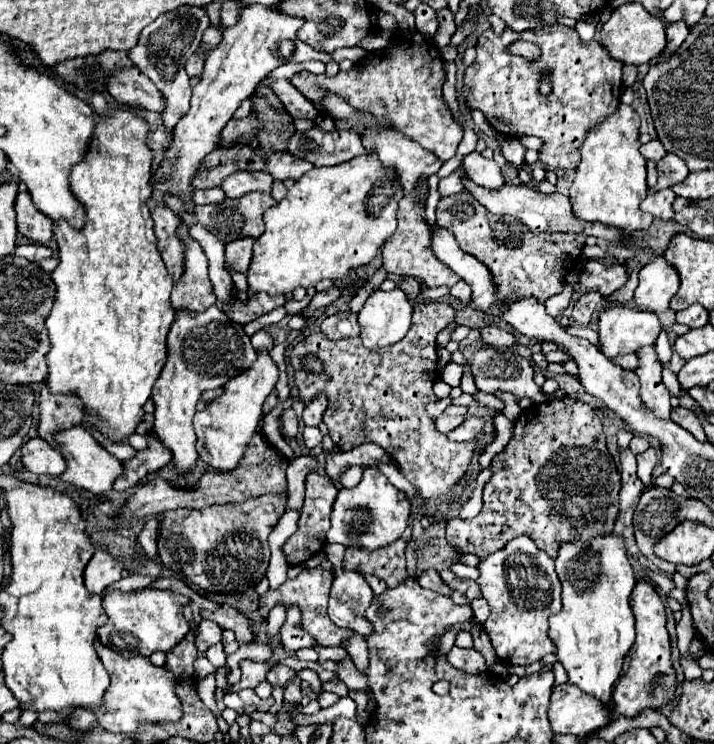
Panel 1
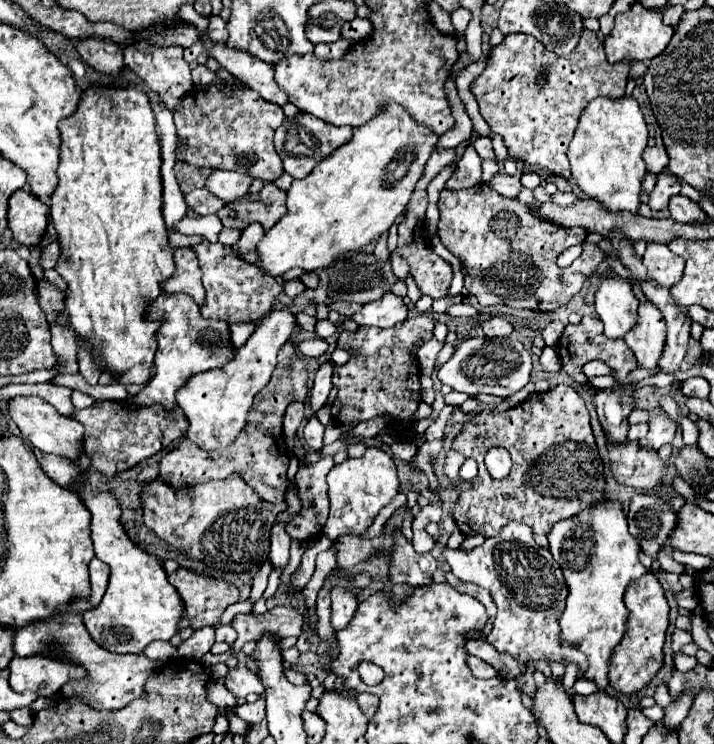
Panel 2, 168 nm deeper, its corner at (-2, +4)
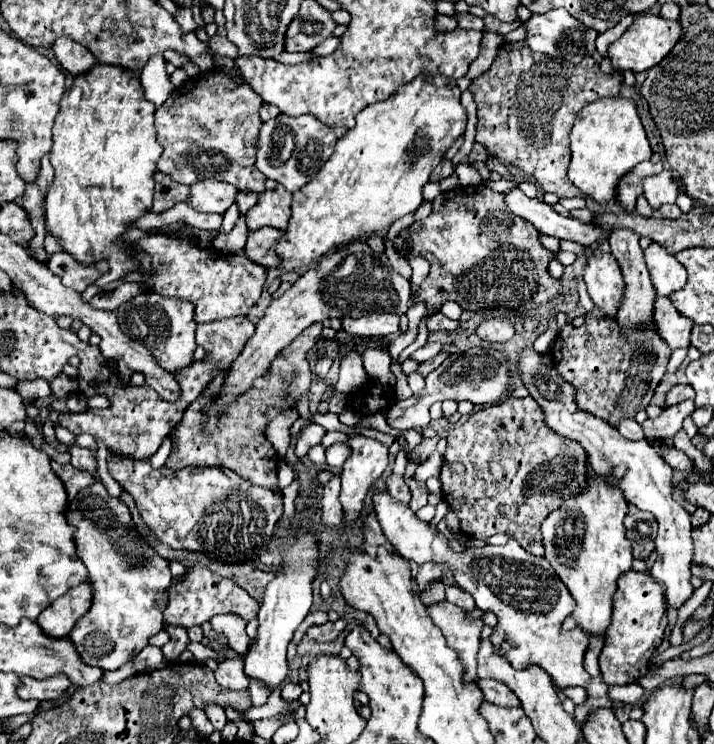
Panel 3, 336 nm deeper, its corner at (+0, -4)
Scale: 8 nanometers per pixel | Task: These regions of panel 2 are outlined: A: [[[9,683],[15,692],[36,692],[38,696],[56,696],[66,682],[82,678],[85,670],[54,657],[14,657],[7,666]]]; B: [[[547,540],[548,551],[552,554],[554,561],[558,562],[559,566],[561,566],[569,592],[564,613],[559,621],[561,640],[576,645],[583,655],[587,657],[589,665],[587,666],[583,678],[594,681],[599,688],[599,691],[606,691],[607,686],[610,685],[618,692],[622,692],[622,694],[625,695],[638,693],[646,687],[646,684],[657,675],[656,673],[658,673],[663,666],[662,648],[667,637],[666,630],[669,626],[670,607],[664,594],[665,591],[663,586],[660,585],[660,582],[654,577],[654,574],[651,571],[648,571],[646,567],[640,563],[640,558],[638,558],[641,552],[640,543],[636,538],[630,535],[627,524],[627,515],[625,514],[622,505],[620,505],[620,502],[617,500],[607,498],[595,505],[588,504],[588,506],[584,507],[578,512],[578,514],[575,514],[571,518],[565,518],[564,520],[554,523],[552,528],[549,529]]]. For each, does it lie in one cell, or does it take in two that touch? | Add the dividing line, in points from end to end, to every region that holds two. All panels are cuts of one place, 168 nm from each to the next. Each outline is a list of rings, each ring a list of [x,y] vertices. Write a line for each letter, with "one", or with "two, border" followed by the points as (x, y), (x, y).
A: one
B: two, border (647, 571), (633, 579), (623, 591), (627, 618), (623, 635), (608, 658), (609, 684)

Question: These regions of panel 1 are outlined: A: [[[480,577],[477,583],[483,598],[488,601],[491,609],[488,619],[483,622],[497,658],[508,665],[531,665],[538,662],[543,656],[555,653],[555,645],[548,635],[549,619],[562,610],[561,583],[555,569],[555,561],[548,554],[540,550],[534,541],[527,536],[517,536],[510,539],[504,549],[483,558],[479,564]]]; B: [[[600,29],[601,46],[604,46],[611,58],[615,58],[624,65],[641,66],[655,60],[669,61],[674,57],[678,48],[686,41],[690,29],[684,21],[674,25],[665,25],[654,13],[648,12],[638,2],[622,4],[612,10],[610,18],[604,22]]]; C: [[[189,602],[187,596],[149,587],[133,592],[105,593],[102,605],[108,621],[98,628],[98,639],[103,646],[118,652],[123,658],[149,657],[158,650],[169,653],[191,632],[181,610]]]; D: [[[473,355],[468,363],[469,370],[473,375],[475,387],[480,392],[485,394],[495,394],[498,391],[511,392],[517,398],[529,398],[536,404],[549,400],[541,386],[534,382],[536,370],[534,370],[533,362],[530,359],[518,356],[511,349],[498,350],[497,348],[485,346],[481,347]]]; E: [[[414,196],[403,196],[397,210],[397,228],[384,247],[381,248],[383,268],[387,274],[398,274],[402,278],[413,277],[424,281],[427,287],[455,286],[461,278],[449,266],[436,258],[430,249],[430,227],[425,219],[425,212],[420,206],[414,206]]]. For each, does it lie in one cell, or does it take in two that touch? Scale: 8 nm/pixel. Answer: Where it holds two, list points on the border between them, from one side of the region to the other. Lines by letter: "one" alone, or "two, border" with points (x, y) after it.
A: one
B: two, border (665, 25), (666, 43), (660, 54), (660, 59)
C: one
D: one
E: one

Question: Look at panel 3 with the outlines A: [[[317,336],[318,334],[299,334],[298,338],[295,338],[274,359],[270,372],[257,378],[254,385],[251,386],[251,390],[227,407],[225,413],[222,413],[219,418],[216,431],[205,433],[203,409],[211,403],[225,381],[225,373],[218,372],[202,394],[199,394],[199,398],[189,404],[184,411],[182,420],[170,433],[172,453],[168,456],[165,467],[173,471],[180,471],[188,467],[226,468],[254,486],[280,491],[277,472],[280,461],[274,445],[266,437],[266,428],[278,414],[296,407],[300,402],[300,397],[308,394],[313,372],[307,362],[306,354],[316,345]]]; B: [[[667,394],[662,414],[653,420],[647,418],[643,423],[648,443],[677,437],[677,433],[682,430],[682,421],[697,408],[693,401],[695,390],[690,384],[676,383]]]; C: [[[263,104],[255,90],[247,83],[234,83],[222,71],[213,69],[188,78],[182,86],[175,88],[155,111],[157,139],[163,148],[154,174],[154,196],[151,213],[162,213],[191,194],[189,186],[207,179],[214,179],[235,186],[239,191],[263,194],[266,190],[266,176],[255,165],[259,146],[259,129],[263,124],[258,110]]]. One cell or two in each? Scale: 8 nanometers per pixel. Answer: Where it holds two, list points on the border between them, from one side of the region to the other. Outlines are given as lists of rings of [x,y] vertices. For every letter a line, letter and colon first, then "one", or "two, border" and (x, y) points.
A: one
B: two, border (692, 400), (685, 399), (679, 403), (665, 406)
C: two, border (157, 171), (167, 173), (174, 180), (188, 186)

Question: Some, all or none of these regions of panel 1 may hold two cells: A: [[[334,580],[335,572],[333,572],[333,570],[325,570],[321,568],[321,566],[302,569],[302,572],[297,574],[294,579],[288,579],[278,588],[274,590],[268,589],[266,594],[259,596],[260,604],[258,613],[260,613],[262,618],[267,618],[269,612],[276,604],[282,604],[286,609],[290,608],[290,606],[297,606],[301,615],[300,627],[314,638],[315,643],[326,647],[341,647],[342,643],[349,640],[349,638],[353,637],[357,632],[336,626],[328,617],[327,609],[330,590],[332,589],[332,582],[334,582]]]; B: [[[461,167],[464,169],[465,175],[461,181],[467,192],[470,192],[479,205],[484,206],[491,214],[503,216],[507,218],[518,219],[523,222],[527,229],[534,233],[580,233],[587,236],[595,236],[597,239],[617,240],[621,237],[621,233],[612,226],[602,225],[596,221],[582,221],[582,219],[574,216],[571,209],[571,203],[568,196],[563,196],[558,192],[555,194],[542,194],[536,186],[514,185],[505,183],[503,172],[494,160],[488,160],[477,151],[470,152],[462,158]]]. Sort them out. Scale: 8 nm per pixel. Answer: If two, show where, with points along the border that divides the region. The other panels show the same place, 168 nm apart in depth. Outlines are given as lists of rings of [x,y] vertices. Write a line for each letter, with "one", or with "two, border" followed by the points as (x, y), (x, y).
A: one
B: two, border (465, 175), (468, 175), (476, 183), (491, 189), (505, 183)

